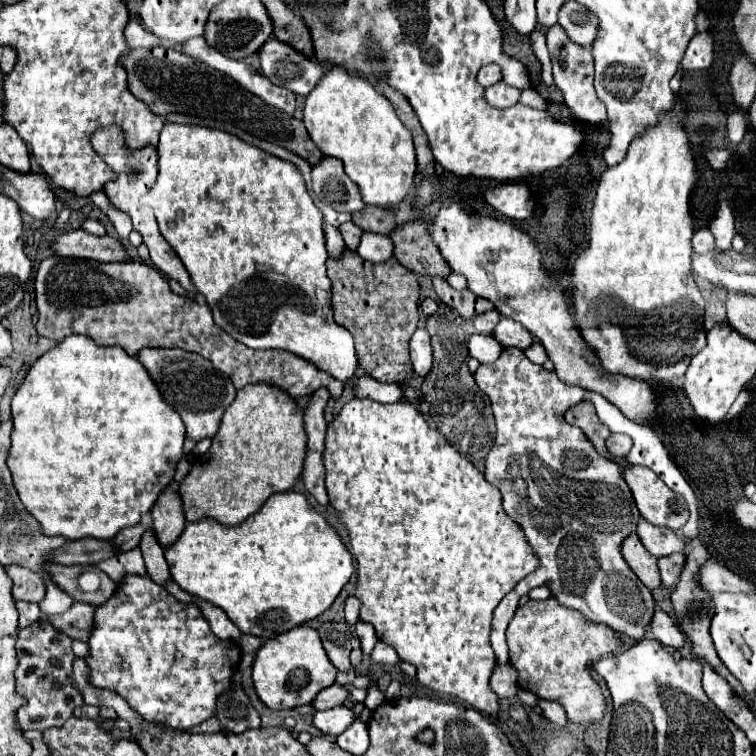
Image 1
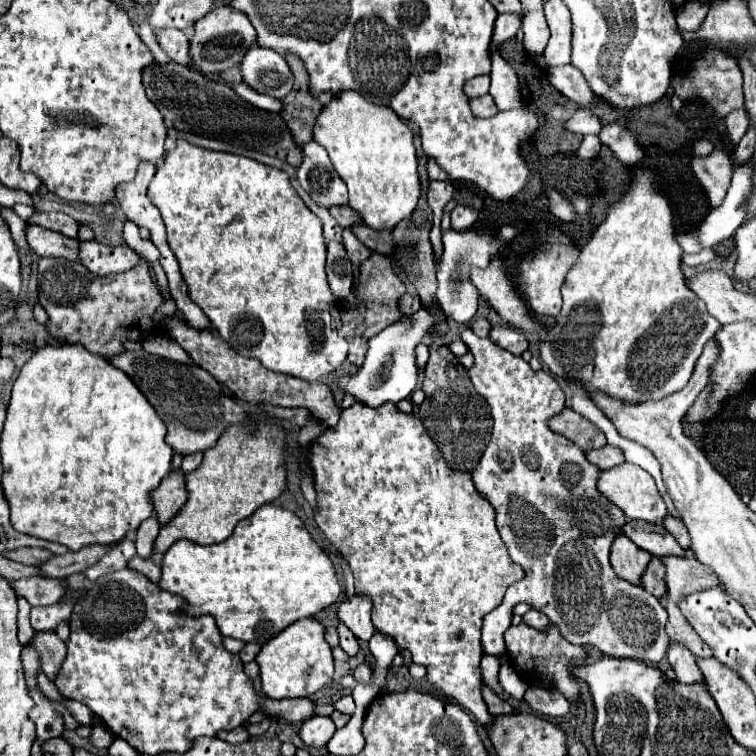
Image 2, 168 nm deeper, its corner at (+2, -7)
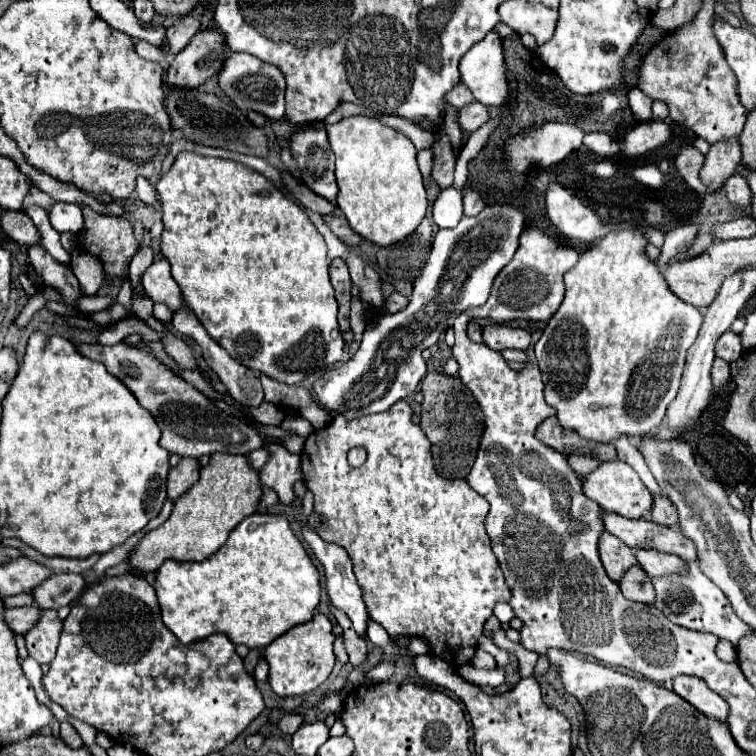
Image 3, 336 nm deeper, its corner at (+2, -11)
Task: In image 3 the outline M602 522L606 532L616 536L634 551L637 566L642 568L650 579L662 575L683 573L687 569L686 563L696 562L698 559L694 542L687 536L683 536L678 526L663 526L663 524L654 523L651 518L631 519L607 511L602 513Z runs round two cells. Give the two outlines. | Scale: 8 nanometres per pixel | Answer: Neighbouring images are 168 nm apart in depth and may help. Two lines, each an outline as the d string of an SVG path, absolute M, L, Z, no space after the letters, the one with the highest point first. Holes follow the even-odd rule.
M607 511L602 513L602 522L606 532L616 536L623 544L628 545L632 551L639 548L659 550L659 552L675 554L685 560L686 563L696 562L698 559L694 542L687 536L683 536L678 526L663 526L663 524L654 523L651 518L631 519Z
M635 549L634 557L637 566L646 572L650 579L675 573L683 573L687 569L686 561L675 554L667 554L654 549Z

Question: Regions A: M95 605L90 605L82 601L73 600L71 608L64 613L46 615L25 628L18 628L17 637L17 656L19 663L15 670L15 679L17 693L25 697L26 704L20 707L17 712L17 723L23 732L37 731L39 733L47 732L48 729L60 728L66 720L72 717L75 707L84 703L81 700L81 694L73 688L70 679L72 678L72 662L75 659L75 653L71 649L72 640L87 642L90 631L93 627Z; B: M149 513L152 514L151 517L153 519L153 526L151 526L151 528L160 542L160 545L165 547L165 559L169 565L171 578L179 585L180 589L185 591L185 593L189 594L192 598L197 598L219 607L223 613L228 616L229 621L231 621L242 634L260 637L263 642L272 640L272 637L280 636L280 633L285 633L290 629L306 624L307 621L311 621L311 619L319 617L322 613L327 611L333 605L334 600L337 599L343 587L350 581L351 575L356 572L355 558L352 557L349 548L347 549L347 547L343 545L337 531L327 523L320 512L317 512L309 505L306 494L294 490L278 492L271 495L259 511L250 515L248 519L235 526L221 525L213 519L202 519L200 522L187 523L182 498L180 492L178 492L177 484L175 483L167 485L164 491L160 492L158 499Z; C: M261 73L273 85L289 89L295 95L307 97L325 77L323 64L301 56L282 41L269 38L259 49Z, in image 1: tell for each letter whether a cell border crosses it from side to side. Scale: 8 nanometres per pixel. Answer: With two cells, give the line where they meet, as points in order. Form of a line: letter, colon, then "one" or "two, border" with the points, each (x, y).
A: two, border (41, 618), (47, 620), (55, 628), (64, 632), (72, 639)
B: two, border (186, 521), (180, 534), (165, 548)
C: one

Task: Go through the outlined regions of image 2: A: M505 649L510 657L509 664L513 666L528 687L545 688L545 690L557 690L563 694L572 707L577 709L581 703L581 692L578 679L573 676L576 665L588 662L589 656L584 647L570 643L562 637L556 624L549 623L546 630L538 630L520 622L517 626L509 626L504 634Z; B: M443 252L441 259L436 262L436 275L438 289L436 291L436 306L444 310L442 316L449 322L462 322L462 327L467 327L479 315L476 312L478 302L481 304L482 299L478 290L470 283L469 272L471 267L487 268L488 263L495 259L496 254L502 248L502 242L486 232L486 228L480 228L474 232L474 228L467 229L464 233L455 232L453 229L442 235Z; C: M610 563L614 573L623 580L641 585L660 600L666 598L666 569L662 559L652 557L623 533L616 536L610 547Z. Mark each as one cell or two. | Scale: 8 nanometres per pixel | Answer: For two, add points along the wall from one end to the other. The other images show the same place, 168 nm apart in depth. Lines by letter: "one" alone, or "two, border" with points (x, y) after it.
A: one
B: one
C: two, border (653, 557), (647, 563), (642, 573), (641, 584)

